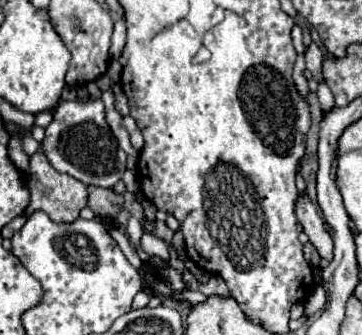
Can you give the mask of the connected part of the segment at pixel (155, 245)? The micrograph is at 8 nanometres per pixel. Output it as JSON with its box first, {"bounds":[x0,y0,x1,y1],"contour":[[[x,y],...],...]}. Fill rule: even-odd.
{"bounds":[141,234,169,260],"contour":[[[145,234],[141,238],[141,246],[149,256],[161,256],[163,260],[169,260],[169,248],[167,242],[163,242],[161,238],[153,236],[153,234]]]}

